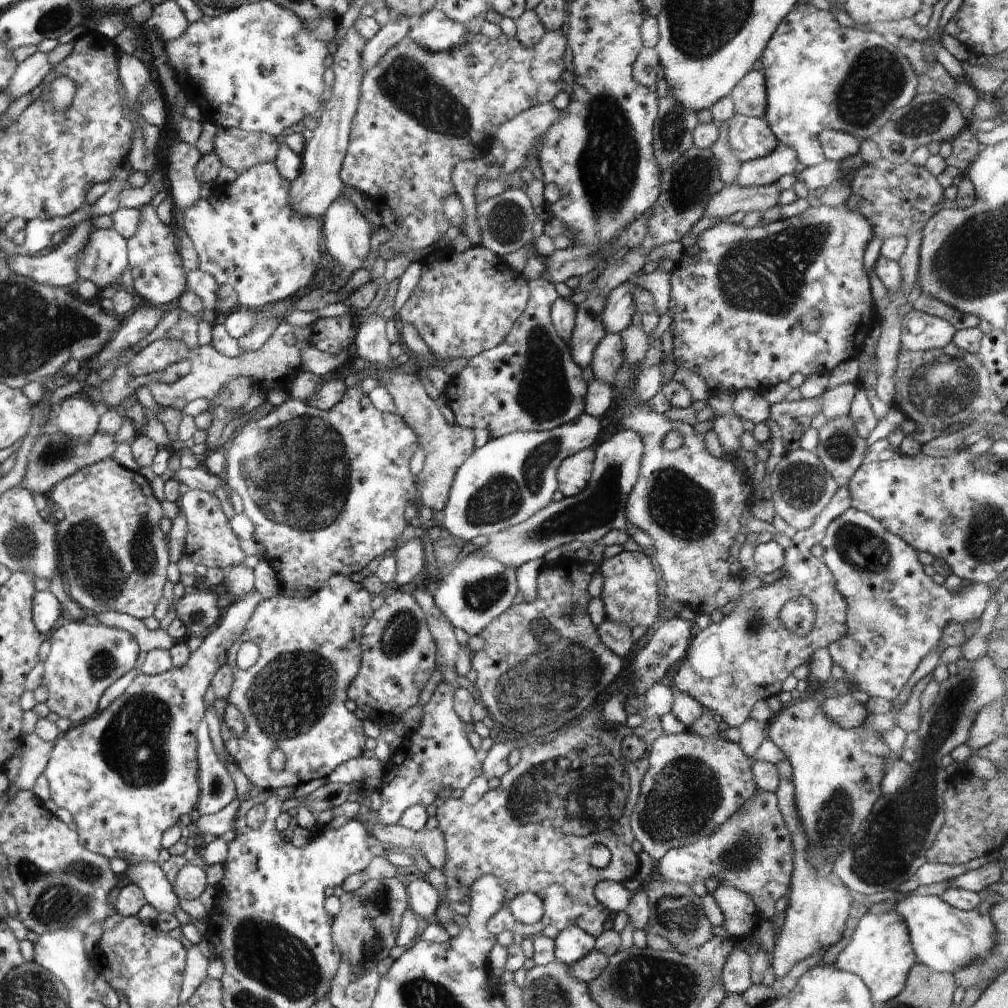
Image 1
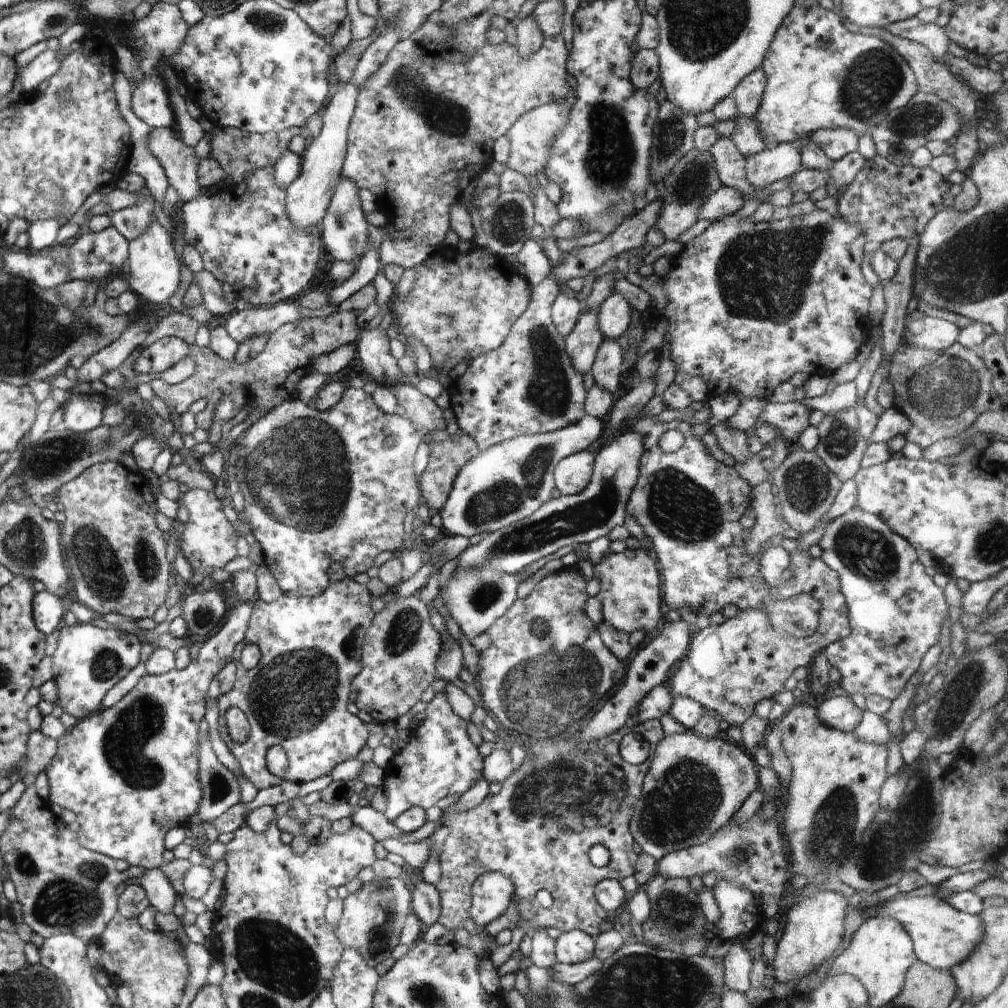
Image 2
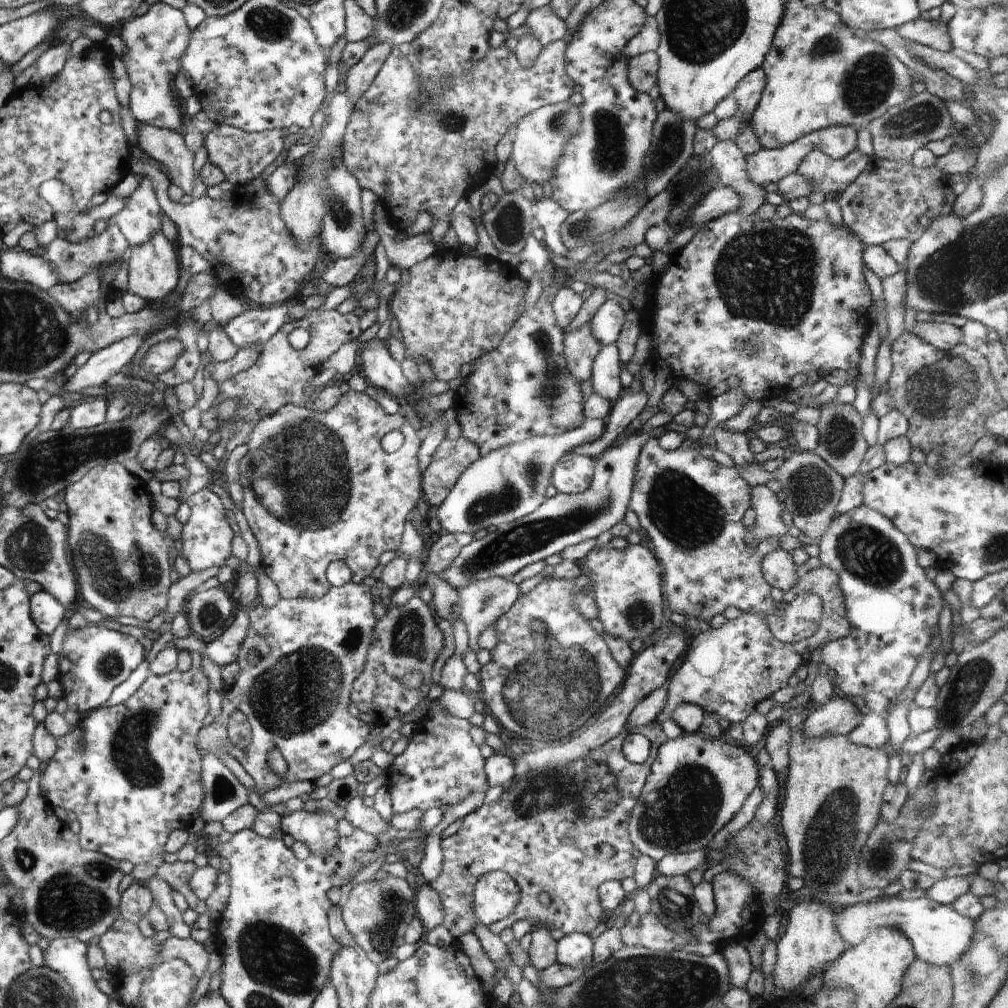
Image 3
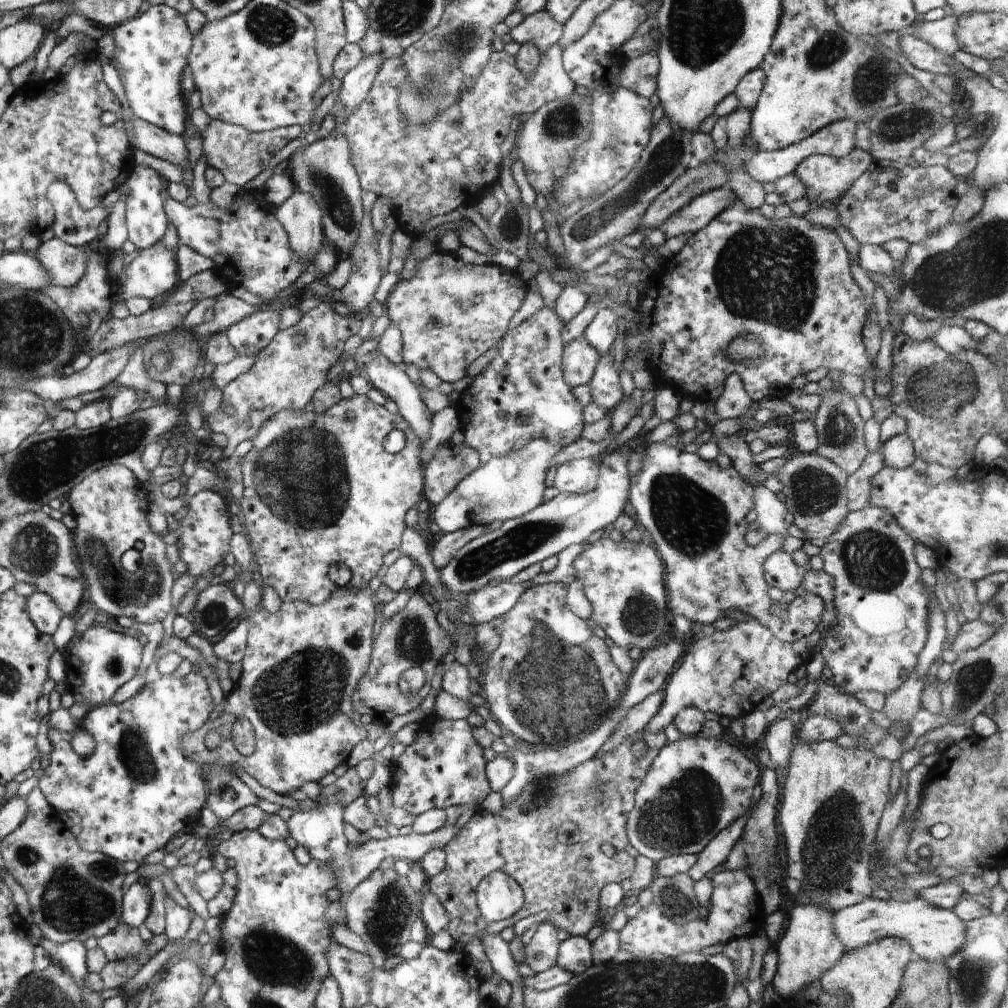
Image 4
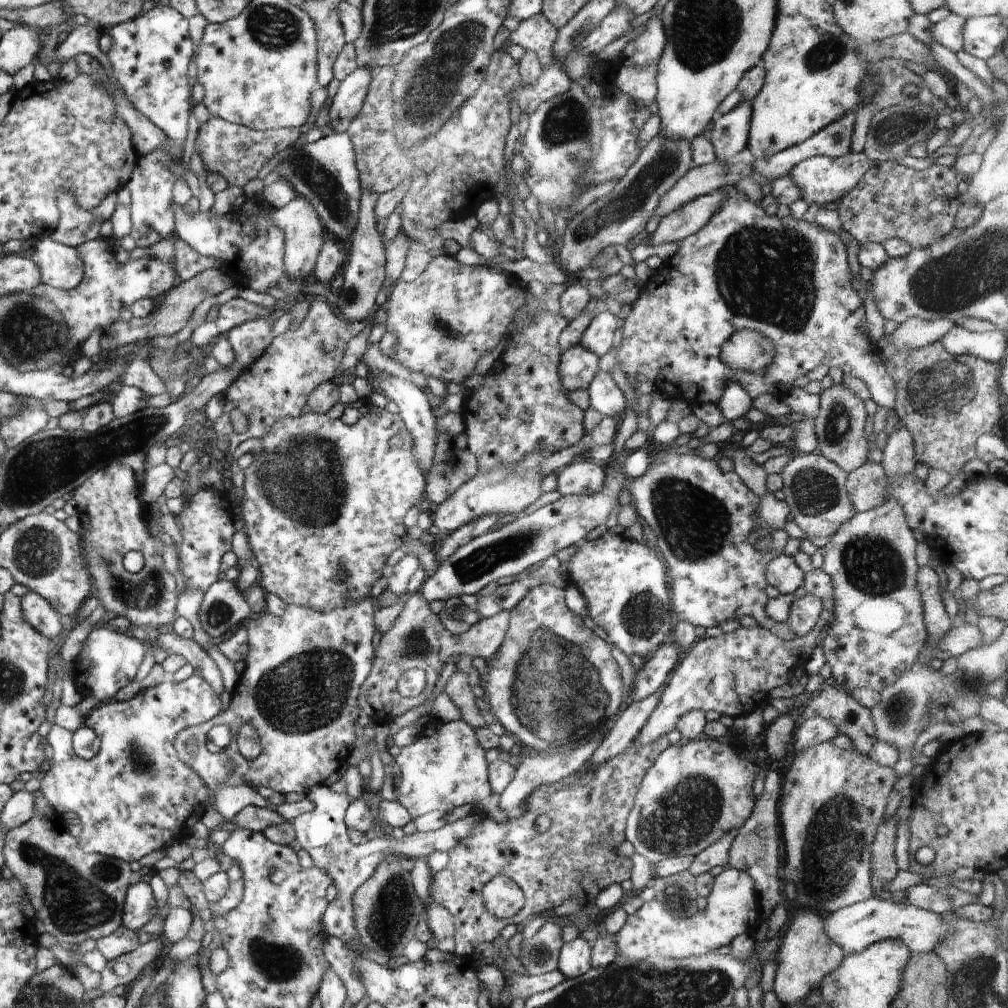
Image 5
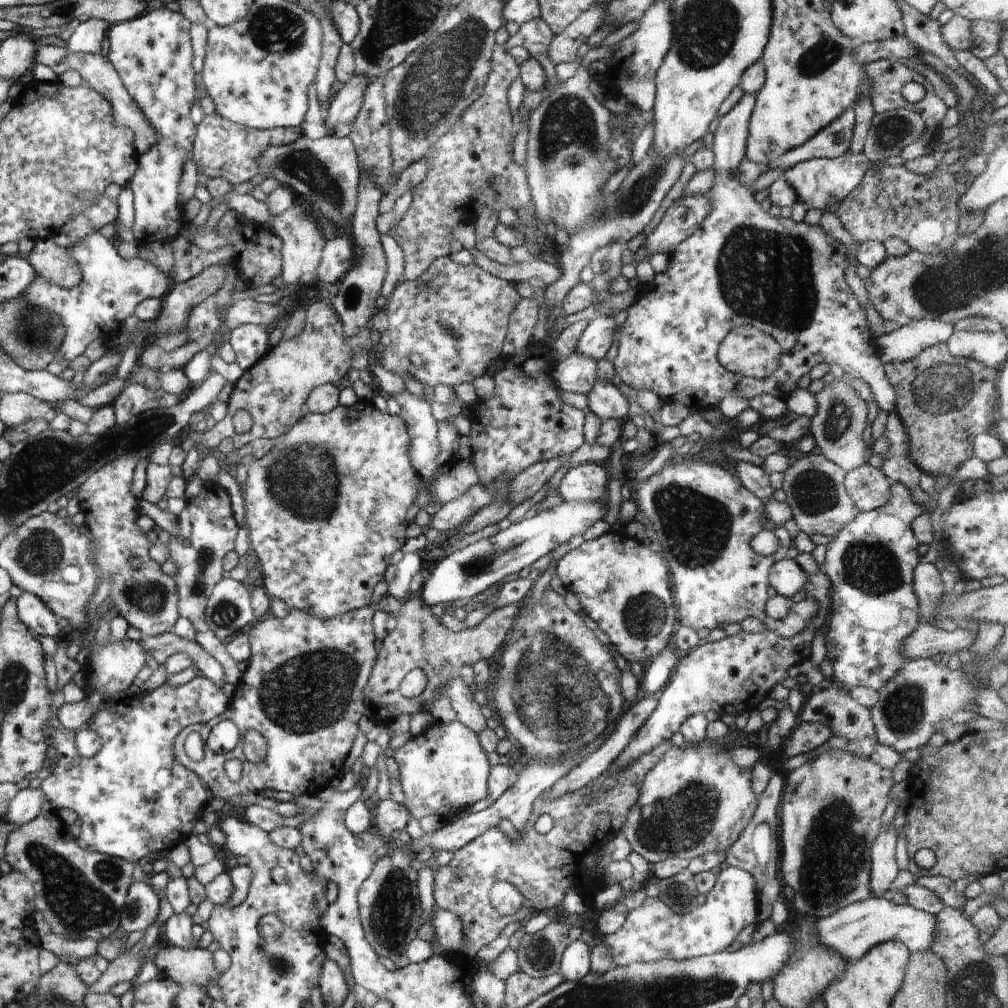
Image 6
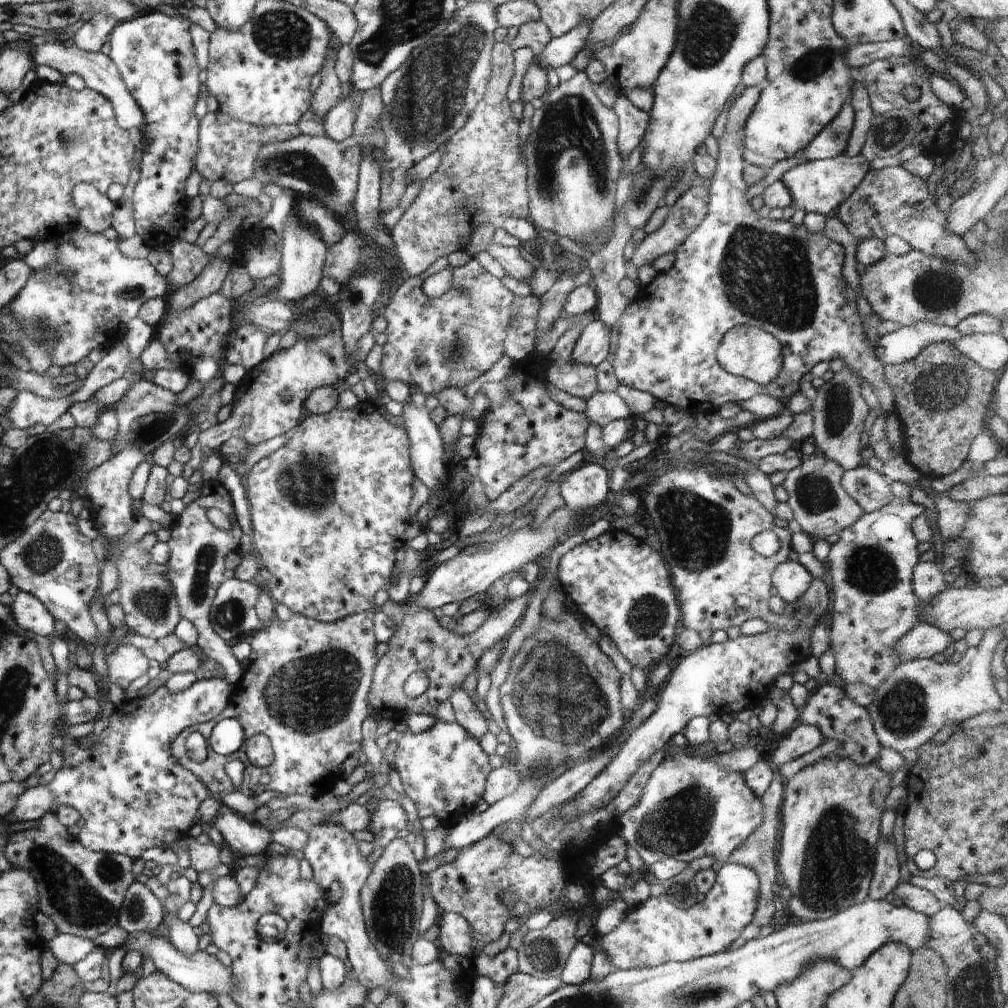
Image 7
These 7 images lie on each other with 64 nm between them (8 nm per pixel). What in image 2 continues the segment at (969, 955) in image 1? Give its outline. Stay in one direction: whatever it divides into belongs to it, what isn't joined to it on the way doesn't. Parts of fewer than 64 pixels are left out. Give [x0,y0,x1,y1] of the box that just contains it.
[864,895,983,969]

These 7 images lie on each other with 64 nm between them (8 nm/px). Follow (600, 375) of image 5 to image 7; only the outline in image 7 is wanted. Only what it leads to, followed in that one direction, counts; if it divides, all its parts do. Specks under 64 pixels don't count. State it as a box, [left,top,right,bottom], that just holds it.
[584,388,632,428]

